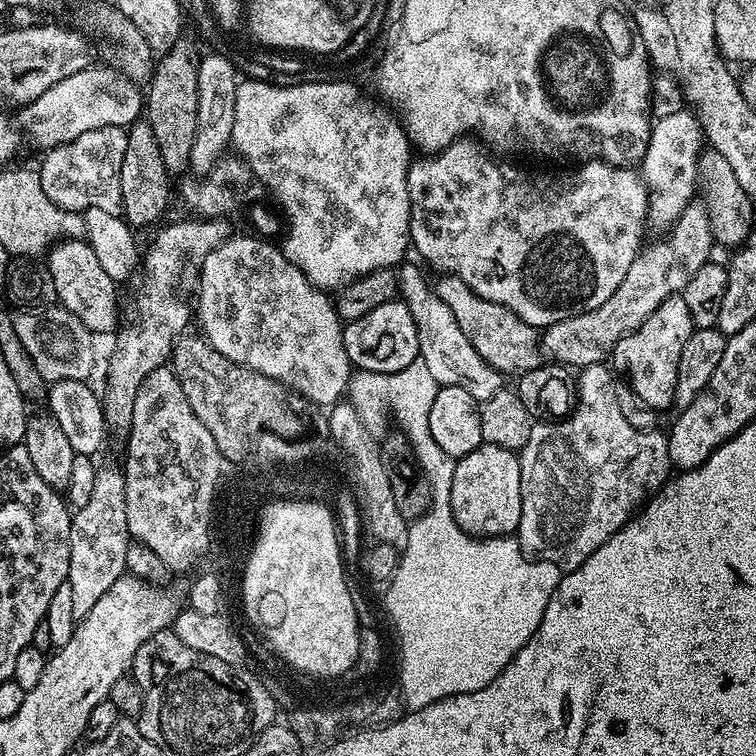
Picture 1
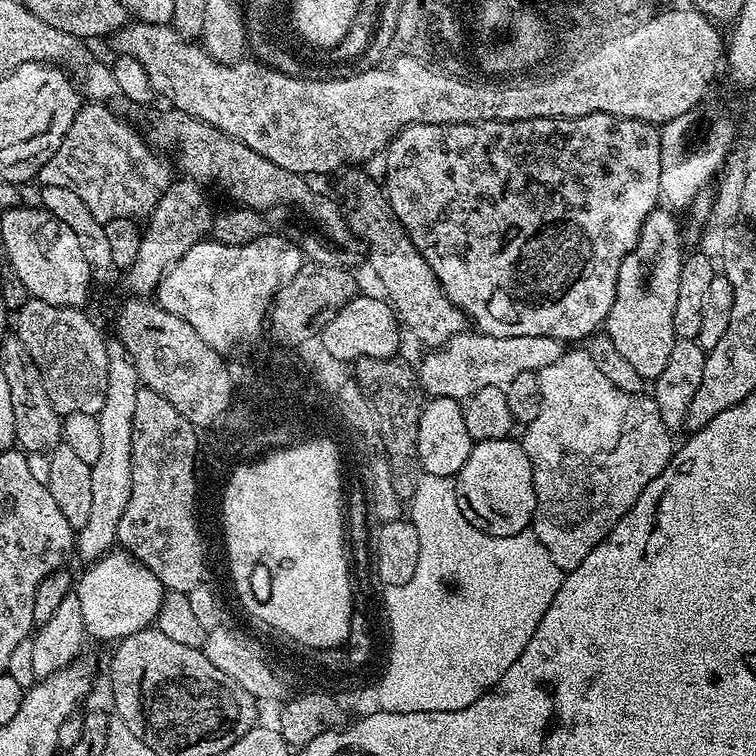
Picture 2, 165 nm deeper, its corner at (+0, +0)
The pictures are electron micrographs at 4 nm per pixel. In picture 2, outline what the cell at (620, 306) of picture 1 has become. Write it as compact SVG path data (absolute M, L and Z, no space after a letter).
M465 330L452 336L439 348L425 351L424 361L418 364L418 383L429 397L441 396L442 398L454 398L461 402L482 390L482 386L498 386L514 382L518 374L534 372L539 374L550 362L558 362L558 358L566 351L561 341L549 336L519 336L518 338L494 338L479 330Z

